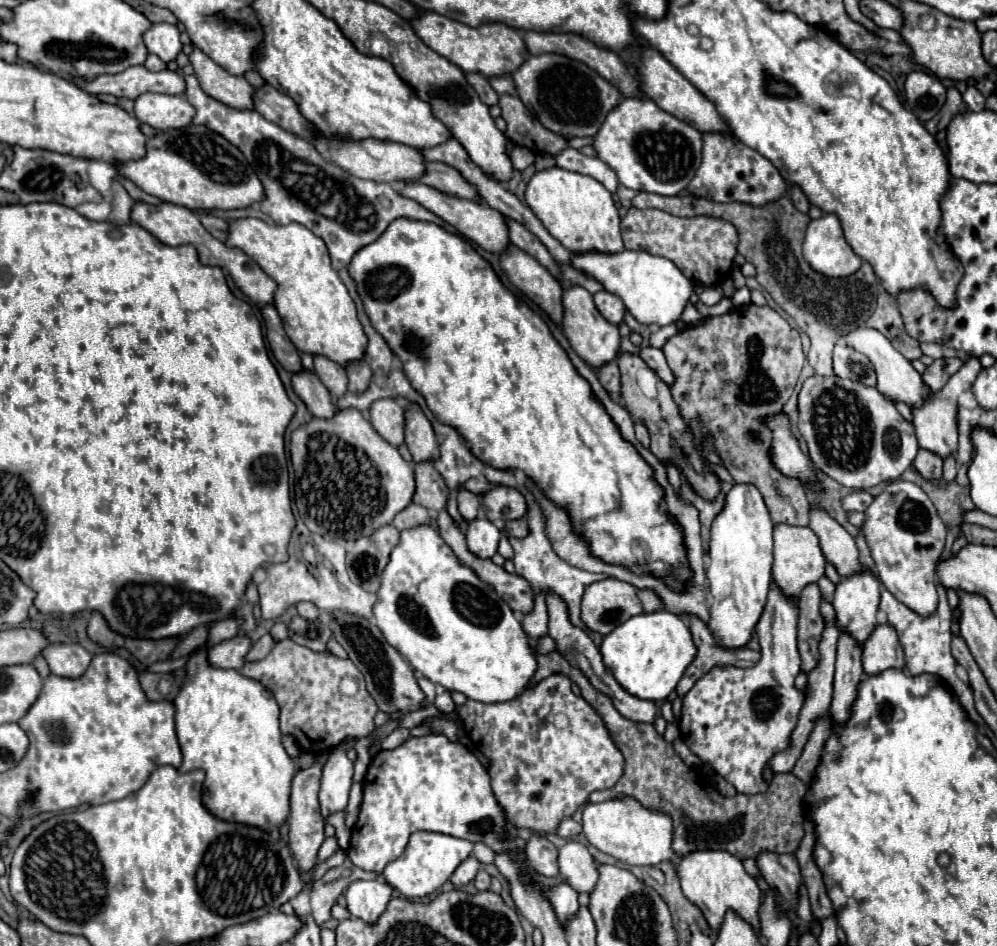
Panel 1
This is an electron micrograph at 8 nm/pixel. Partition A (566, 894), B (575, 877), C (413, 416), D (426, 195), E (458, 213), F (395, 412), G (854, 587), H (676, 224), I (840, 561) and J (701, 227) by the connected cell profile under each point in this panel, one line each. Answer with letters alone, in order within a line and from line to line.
A
B
C
D E
F
G
H J
I

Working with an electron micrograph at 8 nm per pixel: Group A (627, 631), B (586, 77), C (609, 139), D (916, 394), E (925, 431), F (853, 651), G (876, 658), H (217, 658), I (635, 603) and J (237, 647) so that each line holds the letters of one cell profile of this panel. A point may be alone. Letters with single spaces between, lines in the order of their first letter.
A
B
C
D
E
F
G
H J
I

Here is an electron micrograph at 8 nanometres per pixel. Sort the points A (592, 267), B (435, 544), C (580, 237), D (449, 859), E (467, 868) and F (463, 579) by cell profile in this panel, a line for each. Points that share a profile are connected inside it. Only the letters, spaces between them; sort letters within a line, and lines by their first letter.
A
B F
C
D
E

